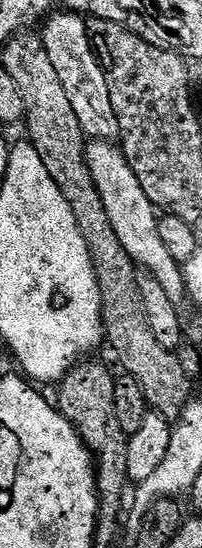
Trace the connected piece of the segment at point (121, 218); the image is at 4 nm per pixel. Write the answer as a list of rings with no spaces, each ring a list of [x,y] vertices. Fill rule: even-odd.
[[[91,140],[87,145],[87,165],[101,194],[101,202],[105,202],[105,214],[109,214],[113,230],[117,230],[117,238],[121,238],[121,246],[125,246],[140,269],[146,270],[161,284],[169,298],[182,301],[185,285],[180,261],[166,248],[165,242],[161,242],[155,204],[149,202],[145,190],[141,190],[141,182],[137,182],[137,174],[133,174],[129,162],[124,158],[122,147],[105,140]]]

